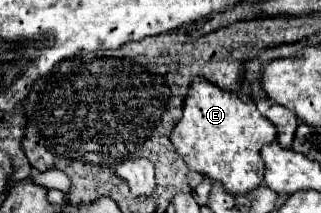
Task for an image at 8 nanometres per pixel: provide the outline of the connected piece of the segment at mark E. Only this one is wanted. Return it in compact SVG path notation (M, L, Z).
M191 78L183 118L173 128L171 142L191 170L221 182L231 194L245 194L263 182L261 148L273 142L275 136L275 126L261 116L255 102L243 102L237 94L221 90L203 78Z

